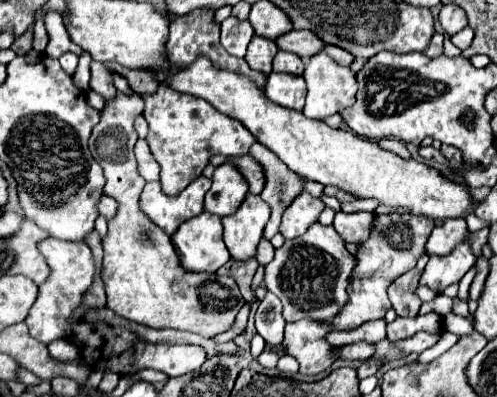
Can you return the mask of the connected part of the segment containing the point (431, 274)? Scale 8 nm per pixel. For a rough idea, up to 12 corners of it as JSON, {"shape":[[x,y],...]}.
{"shape":[[470,243],[432,255],[420,285],[438,295],[474,265]]}

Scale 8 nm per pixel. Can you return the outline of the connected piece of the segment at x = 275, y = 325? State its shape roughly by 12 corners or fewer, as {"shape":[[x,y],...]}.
{"shape":[[268,291],[256,311],[256,331],[270,347],[284,341],[282,305]]}

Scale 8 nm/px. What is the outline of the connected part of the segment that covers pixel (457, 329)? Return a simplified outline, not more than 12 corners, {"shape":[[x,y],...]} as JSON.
{"shape":[[456,313],[444,317],[444,329],[462,337],[470,335],[472,323]]}

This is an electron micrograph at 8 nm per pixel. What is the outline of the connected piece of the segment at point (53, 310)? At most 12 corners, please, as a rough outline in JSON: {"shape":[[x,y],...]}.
{"shape":[[84,241],[40,243],[52,273],[24,323],[66,339],[84,365],[118,375],[200,369],[198,345],[150,343],[74,319],[96,267]]}

